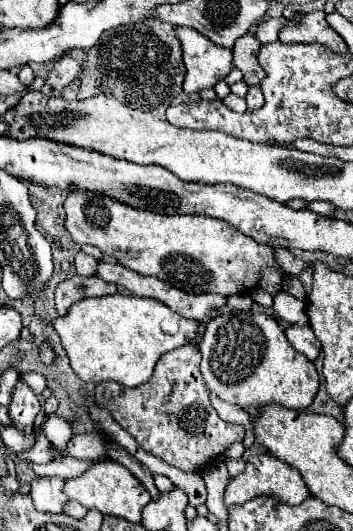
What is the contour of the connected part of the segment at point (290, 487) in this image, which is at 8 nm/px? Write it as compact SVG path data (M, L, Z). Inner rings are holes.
M263 453L263 455L251 457L247 461L247 469L227 485L225 505L227 507L243 505L245 501L249 501L253 497L261 497L261 495L269 495L269 497L273 495L275 499L279 499L281 503L287 503L287 505L301 505L309 497L309 489L305 487L305 481L301 479L301 475L293 467L273 459L269 453Z

